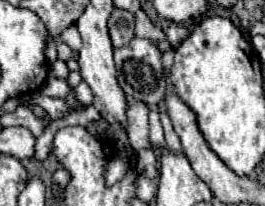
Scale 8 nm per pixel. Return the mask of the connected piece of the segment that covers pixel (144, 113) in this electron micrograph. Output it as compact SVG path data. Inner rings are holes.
M132 102L126 114L128 120L126 131L130 138L130 146L134 150L150 148L148 106L144 102Z

